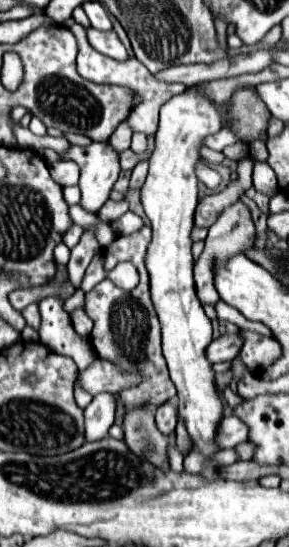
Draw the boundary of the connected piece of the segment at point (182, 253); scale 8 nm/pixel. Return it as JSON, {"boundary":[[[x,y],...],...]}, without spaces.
{"boundary":[[[191,87],[181,95],[175,95],[173,99],[169,99],[163,107],[161,107],[161,119],[159,119],[159,131],[157,131],[157,139],[155,139],[155,151],[151,155],[151,165],[149,165],[149,173],[145,179],[145,185],[141,187],[141,203],[145,207],[145,213],[151,221],[151,229],[153,229],[153,239],[147,247],[147,255],[145,255],[145,267],[149,273],[149,281],[151,281],[151,301],[153,307],[157,311],[159,323],[161,323],[161,333],[163,333],[163,355],[167,359],[167,367],[171,373],[171,381],[177,387],[177,399],[179,399],[179,415],[185,423],[187,433],[191,435],[191,439],[195,441],[195,449],[203,455],[203,457],[215,457],[217,451],[221,451],[221,447],[215,443],[217,437],[217,429],[219,423],[223,419],[223,403],[217,391],[217,383],[215,383],[215,371],[209,363],[209,359],[205,357],[205,349],[211,343],[211,321],[205,315],[199,297],[195,293],[195,281],[193,281],[193,255],[191,255],[191,229],[193,229],[193,213],[197,207],[197,175],[195,175],[195,163],[197,159],[201,159],[199,155],[199,147],[203,145],[201,141],[211,135],[217,133],[223,127],[223,113],[221,109],[209,101],[199,89]]]}

